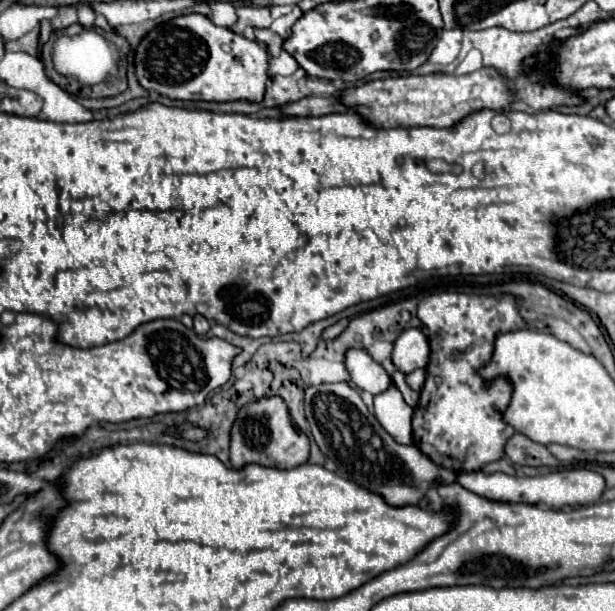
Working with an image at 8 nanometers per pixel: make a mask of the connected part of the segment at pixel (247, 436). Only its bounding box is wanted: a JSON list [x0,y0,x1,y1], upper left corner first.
[230,397,310,469]

